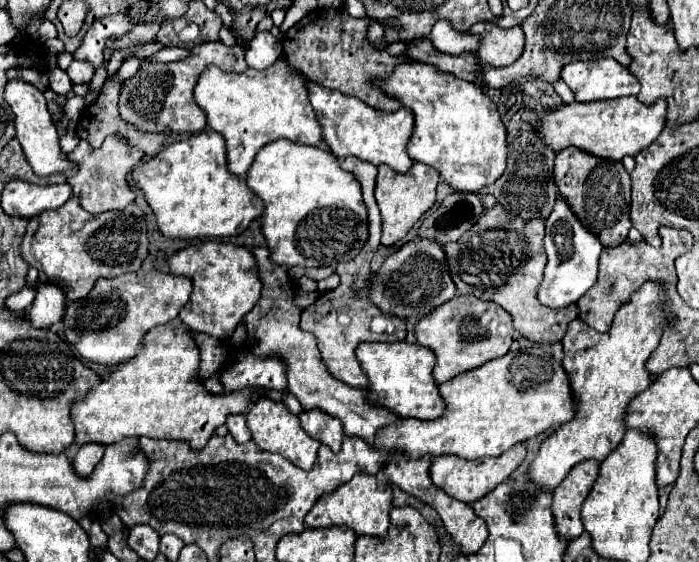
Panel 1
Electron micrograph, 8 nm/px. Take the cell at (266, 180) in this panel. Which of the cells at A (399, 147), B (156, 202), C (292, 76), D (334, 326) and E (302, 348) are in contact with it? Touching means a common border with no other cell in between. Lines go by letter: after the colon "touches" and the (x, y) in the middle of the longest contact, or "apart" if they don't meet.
A: touches (333, 154)
B: touches (256, 195)
C: touches (275, 141)
D: touches (346, 261)
E: touches (272, 258)

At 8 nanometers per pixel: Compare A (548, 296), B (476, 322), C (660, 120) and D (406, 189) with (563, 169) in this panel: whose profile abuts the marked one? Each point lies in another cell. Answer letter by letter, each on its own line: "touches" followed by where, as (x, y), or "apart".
A: touches (580, 220)
B: apart
C: touches (589, 152)
D: apart

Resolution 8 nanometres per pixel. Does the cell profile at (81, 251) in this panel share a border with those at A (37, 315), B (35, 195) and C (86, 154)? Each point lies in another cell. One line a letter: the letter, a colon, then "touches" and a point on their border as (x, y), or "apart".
A: touches (62, 288)
B: touches (57, 207)
C: touches (84, 207)

